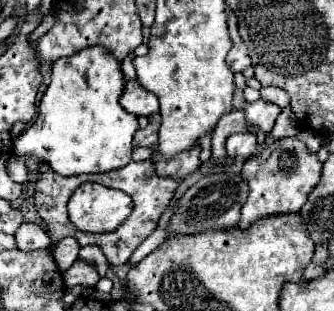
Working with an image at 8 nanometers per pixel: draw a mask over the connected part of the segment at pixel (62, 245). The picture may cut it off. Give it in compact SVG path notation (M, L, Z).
M64 238L52 246L52 260L60 272L66 272L78 258L78 242L74 238Z

